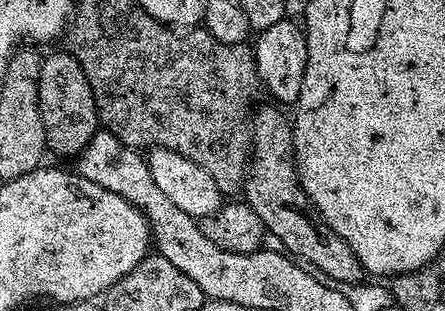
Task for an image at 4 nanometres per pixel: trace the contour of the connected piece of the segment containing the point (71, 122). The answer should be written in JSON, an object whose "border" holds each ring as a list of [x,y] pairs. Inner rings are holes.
{"border":[[[60,49],[53,55],[43,56],[38,77],[38,105],[42,113],[42,129],[46,129],[47,150],[51,154],[53,151],[56,155],[79,157],[96,135],[100,118],[90,81],[86,81],[82,65],[78,65],[78,61],[67,50]]]}

